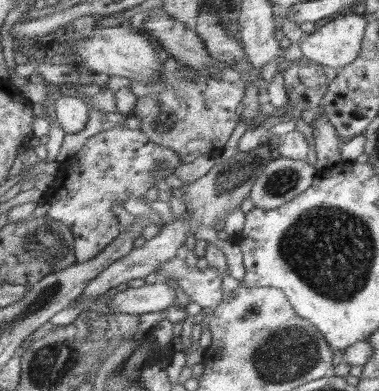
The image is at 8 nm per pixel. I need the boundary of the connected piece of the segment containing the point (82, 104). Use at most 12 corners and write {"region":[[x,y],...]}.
{"region":[[57,97],[55,112],[66,134],[81,132],[91,114],[86,99]]}

